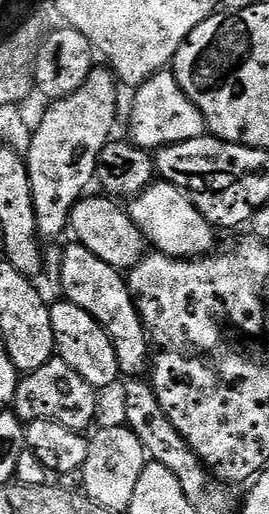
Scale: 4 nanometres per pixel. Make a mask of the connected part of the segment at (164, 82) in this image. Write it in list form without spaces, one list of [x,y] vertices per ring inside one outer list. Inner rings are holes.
[[[171,70],[155,72],[144,84],[135,89],[136,97],[132,100],[132,136],[131,143],[140,148],[159,150],[167,144],[177,144],[205,135],[204,115],[190,102],[190,98],[176,81]]]

